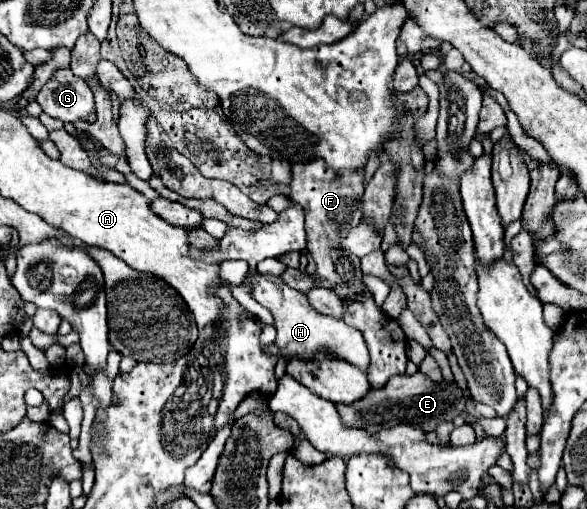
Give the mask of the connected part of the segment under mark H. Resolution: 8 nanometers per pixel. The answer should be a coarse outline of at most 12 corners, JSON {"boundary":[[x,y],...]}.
{"boundary":[[254,275],[252,297],[276,325],[279,360],[330,355],[366,371],[354,327],[314,311],[274,275]]}

